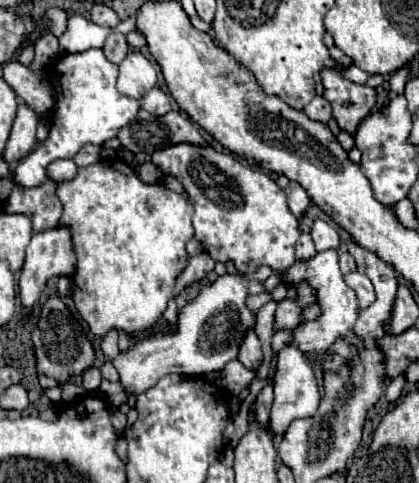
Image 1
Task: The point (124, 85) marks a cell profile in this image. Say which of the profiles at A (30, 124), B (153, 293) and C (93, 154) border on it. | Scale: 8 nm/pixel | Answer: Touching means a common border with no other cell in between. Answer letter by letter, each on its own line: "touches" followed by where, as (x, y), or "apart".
A: apart
B: apart
C: apart

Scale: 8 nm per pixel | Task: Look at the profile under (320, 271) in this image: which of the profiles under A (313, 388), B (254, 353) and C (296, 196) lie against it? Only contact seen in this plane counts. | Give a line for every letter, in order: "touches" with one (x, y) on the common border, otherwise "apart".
A: touches (304, 353)
B: apart
C: apart

